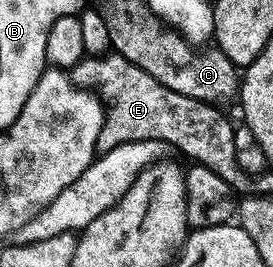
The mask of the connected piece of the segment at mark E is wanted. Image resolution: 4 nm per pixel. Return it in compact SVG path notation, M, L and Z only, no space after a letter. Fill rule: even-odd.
M109 51L103 55L85 56L72 66L70 75L75 83L94 90L104 103L104 122L98 131L97 154L114 151L122 143L139 141L163 141L165 146L181 149L195 164L210 167L214 175L226 179L233 193L247 195L254 193L253 184L257 178L238 163L234 155L233 122L228 122L227 112L205 101L190 99L190 95L178 95L170 87L162 87L154 75L146 75L142 67L134 67L130 59Z

